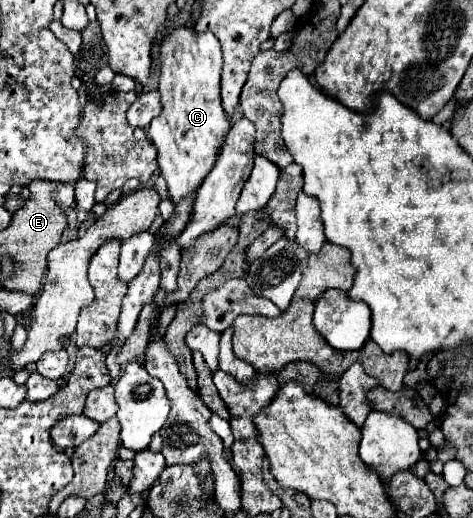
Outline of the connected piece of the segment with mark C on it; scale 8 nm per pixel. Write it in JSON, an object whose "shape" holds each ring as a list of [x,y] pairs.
{"shape":[[[187,27],[171,29],[167,39],[161,43],[161,79],[159,93],[163,103],[163,113],[151,121],[149,139],[157,147],[157,163],[163,179],[167,181],[167,189],[173,205],[179,201],[193,197],[201,187],[205,175],[213,169],[217,151],[221,147],[223,137],[229,133],[229,119],[219,99],[219,79],[221,79],[221,47],[219,41],[211,33],[195,33]]]}

